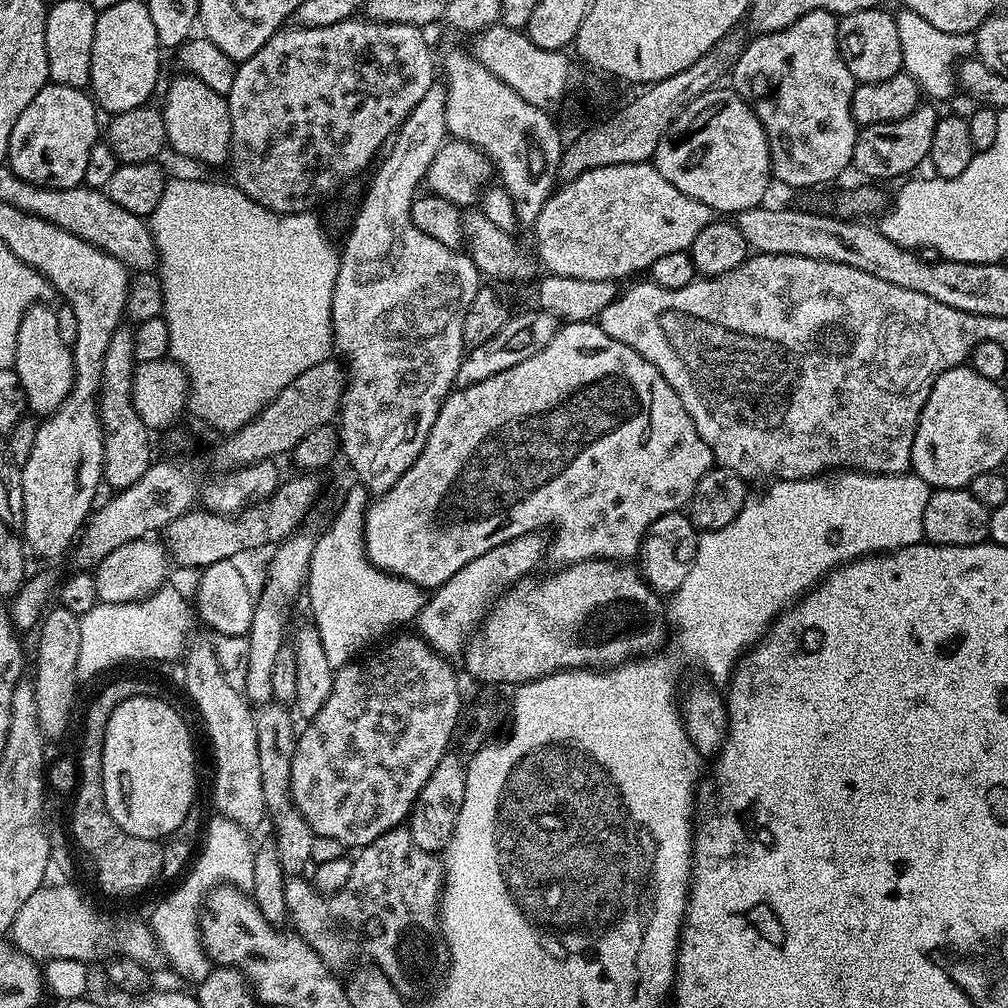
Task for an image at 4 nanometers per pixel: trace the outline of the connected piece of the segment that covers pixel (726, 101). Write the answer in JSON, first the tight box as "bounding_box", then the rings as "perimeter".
{"bounding_box":[654,86,773,214],"perimeter":[[[717,86],[703,92],[666,130],[654,157],[656,169],[682,194],[702,202],[716,214],[739,214],[765,203],[768,183],[773,183],[772,159],[768,149],[768,139],[762,122],[756,116],[756,109],[747,100],[728,86]]]}

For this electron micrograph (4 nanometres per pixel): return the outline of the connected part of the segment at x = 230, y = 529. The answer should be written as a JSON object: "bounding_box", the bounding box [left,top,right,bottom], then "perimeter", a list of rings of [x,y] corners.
{"bounding_box":[163,474,320,570],"perimeter":[[[296,474],[293,480],[285,479],[268,499],[253,503],[236,515],[221,514],[216,510],[193,510],[182,514],[163,529],[163,543],[175,563],[177,560],[182,567],[195,570],[239,557],[239,552],[248,552],[251,548],[264,548],[267,544],[275,546],[297,531],[308,511],[315,506],[316,495],[320,492],[316,480],[319,479],[312,474]]]}

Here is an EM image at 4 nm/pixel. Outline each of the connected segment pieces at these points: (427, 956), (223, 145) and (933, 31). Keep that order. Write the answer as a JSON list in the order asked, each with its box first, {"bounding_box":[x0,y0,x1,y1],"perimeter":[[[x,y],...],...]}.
[{"bounding_box":[284,827,448,998],"perimeter":[[[407,827],[392,828],[386,834],[382,834],[374,842],[370,842],[364,848],[359,849],[355,853],[352,860],[352,869],[350,870],[350,882],[346,882],[346,886],[342,886],[342,890],[338,890],[334,894],[325,896],[313,884],[304,878],[288,878],[284,881],[284,889],[286,890],[286,906],[290,917],[291,927],[296,935],[303,938],[306,943],[314,949],[318,954],[318,958],[322,958],[322,962],[333,970],[341,970],[351,962],[352,956],[356,956],[359,952],[365,952],[369,956],[371,963],[375,967],[382,970],[382,974],[386,974],[386,978],[390,978],[392,985],[397,988],[400,995],[405,998],[416,996],[423,990],[427,984],[436,986],[443,981],[448,971],[448,944],[444,940],[444,933],[440,930],[440,894],[444,891],[444,866],[439,855],[420,849],[412,841],[411,834]]]},{"bounding_box":[162,77,232,165],"perimeter":[[[181,77],[169,86],[162,103],[168,135],[167,147],[200,164],[227,165],[232,154],[232,123],[227,99],[210,90],[206,82],[196,77]]]},{"bounding_box":[895,10,975,102],"perimeter":[[[900,10],[895,13],[895,17],[903,71],[910,78],[914,78],[921,93],[933,101],[941,102],[940,100],[946,99],[947,96],[957,95],[956,66],[975,53],[975,35],[971,32],[938,30],[938,26],[930,26],[930,22],[926,22],[926,18],[922,18],[922,14],[917,12]]]}]

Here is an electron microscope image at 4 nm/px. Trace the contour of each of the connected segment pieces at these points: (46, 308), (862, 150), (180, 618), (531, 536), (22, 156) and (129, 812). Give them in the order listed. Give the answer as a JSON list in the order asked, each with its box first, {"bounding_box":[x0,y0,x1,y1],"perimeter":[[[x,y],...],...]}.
[{"bounding_box":[14,302,74,418],"perimeter":[[[48,302],[32,304],[24,311],[18,326],[14,370],[22,382],[28,407],[37,417],[43,418],[58,410],[66,394],[70,394],[70,386],[74,382],[72,350],[69,344],[62,342],[58,334],[56,308],[48,305]]]},{"bounding_box":[851,102,938,182],"perimeter":[[[932,102],[921,103],[919,108],[915,108],[906,118],[898,118],[894,122],[885,124],[865,124],[857,131],[856,141],[854,142],[854,152],[852,154],[851,167],[857,168],[864,176],[869,176],[869,181],[880,182],[876,180],[892,180],[895,176],[899,178],[907,177],[920,163],[925,163],[930,154],[930,142],[934,140],[934,126],[938,119],[937,105]]]},{"bounding_box":[77,586,194,681],"perimeter":[[[165,586],[150,594],[144,600],[135,600],[125,604],[97,604],[88,611],[85,616],[80,617],[82,626],[82,647],[78,654],[77,677],[81,681],[120,664],[123,660],[172,660],[185,651],[189,643],[188,631],[194,624],[194,616],[190,611],[190,604],[184,601],[184,596],[176,588]]]},{"bounding_box":[416,532,548,658],"perimeter":[[[527,532],[501,546],[494,546],[467,563],[425,601],[416,619],[419,635],[440,655],[446,658],[452,654],[459,655],[497,597],[517,581],[525,579],[541,560],[543,562],[547,545],[548,540],[543,533]]]},{"bounding_box":[6,82,98,188],"perimeter":[[[51,82],[45,84],[42,90],[38,90],[38,94],[34,94],[34,102],[22,110],[18,122],[14,122],[6,157],[8,167],[14,174],[18,174],[18,178],[30,182],[35,188],[74,188],[83,185],[90,150],[98,143],[96,112],[97,105],[85,89]]]},{"bounding_box":[102,696,196,841],"perimeter":[[[131,696],[117,706],[104,727],[102,786],[106,810],[110,810],[110,818],[114,818],[126,834],[159,841],[182,826],[196,800],[196,748],[187,722],[174,705],[167,704],[160,696]]]}]

